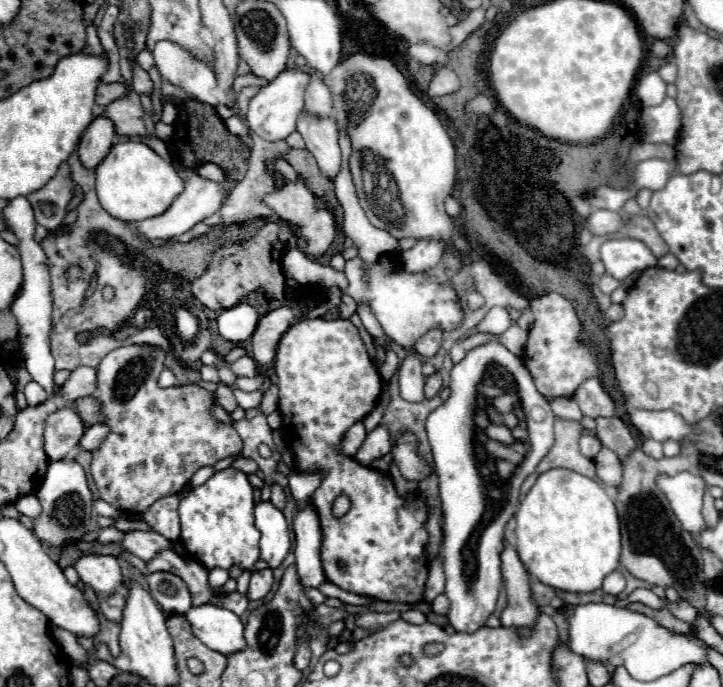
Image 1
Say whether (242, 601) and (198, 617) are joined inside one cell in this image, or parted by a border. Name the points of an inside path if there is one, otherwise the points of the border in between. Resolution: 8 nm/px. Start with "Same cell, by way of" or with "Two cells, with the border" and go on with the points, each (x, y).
Two cells, with the border (211, 603), (228, 608), (228, 610), (241, 617)

